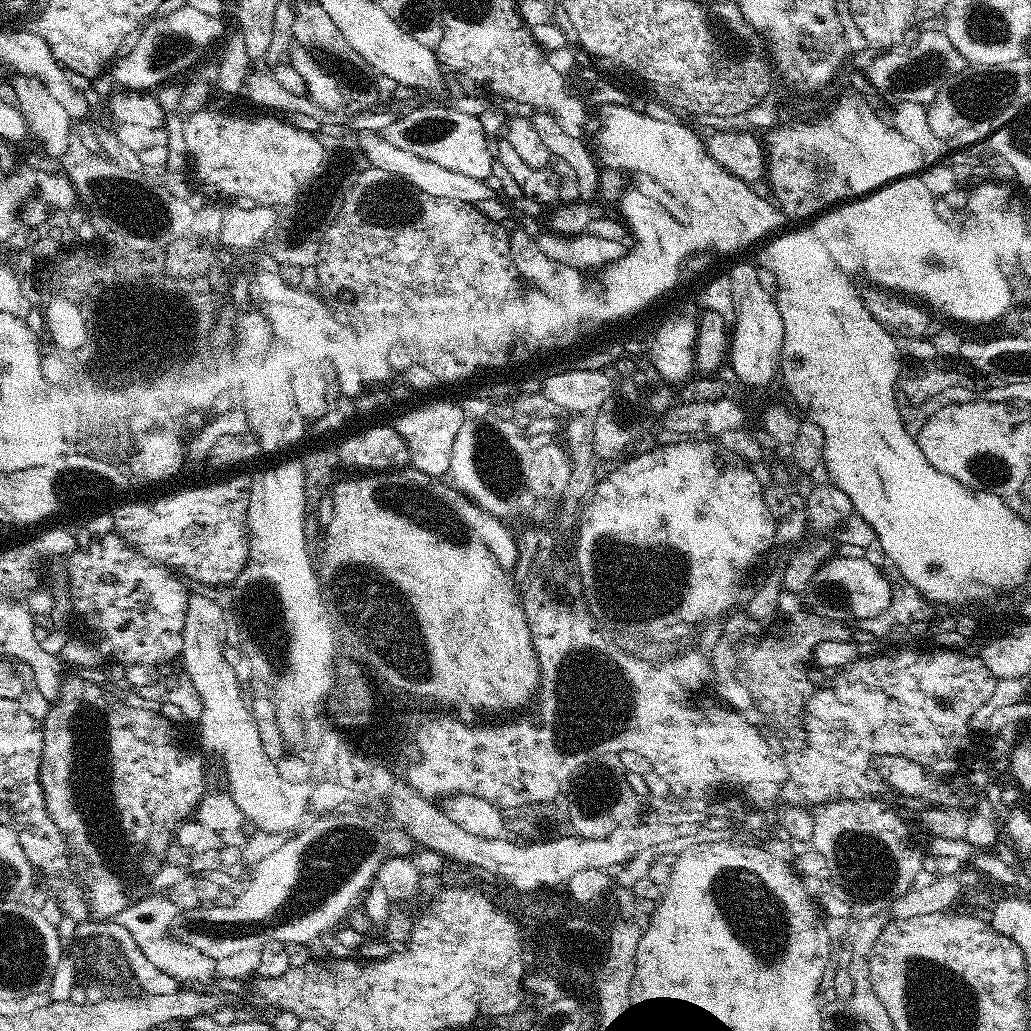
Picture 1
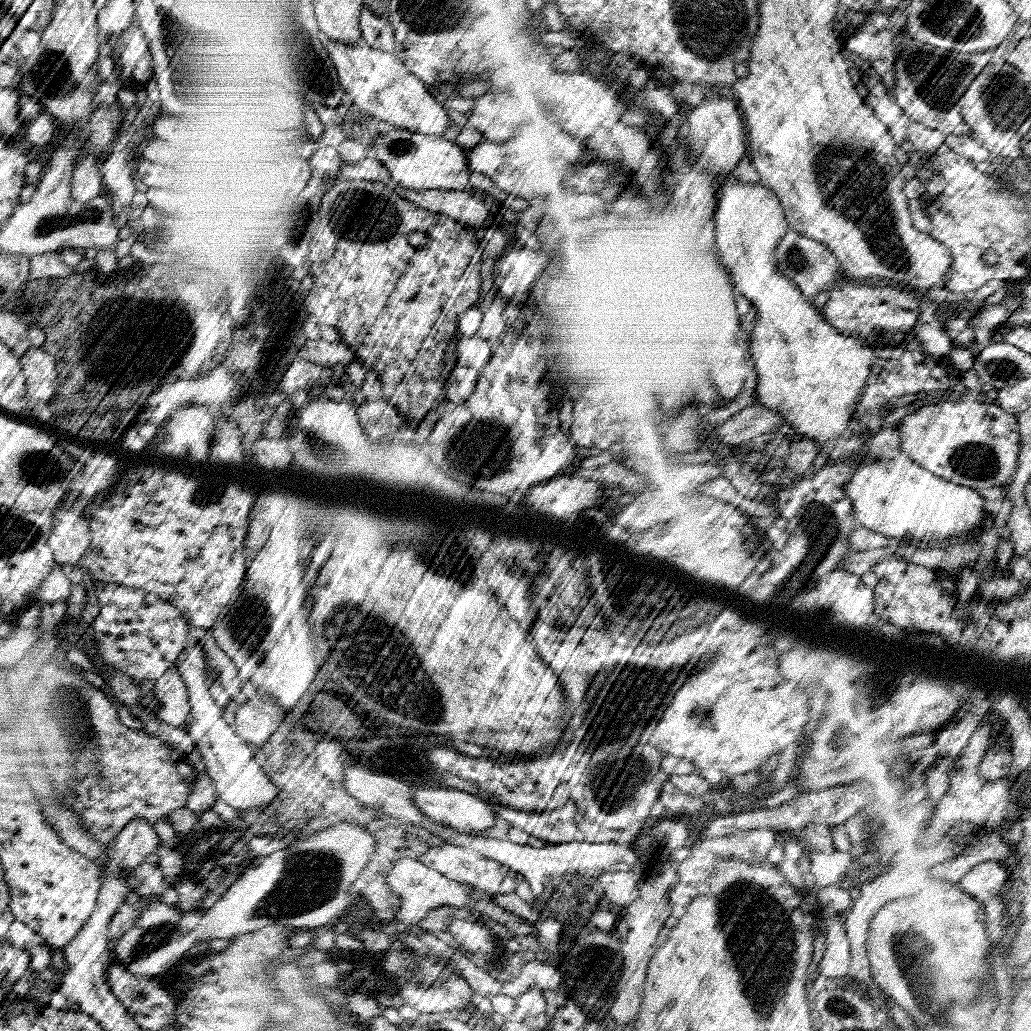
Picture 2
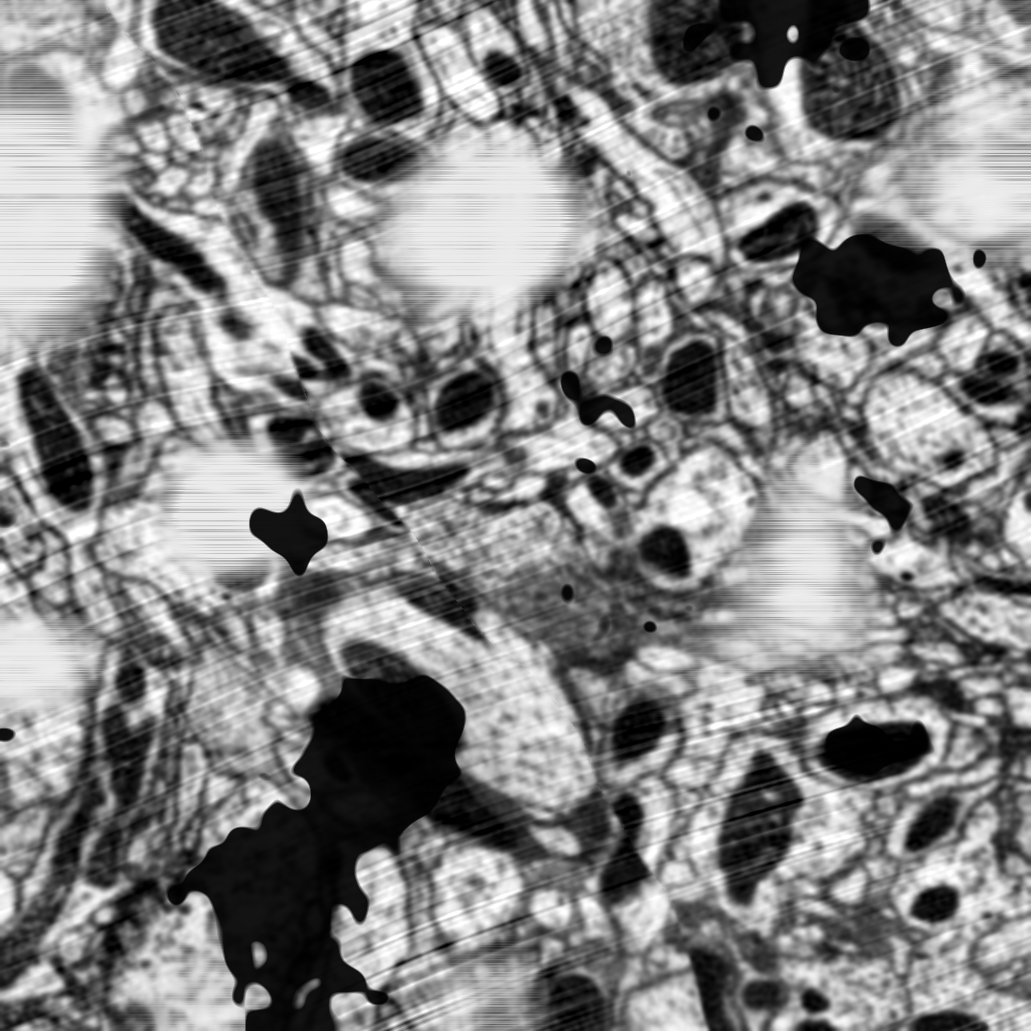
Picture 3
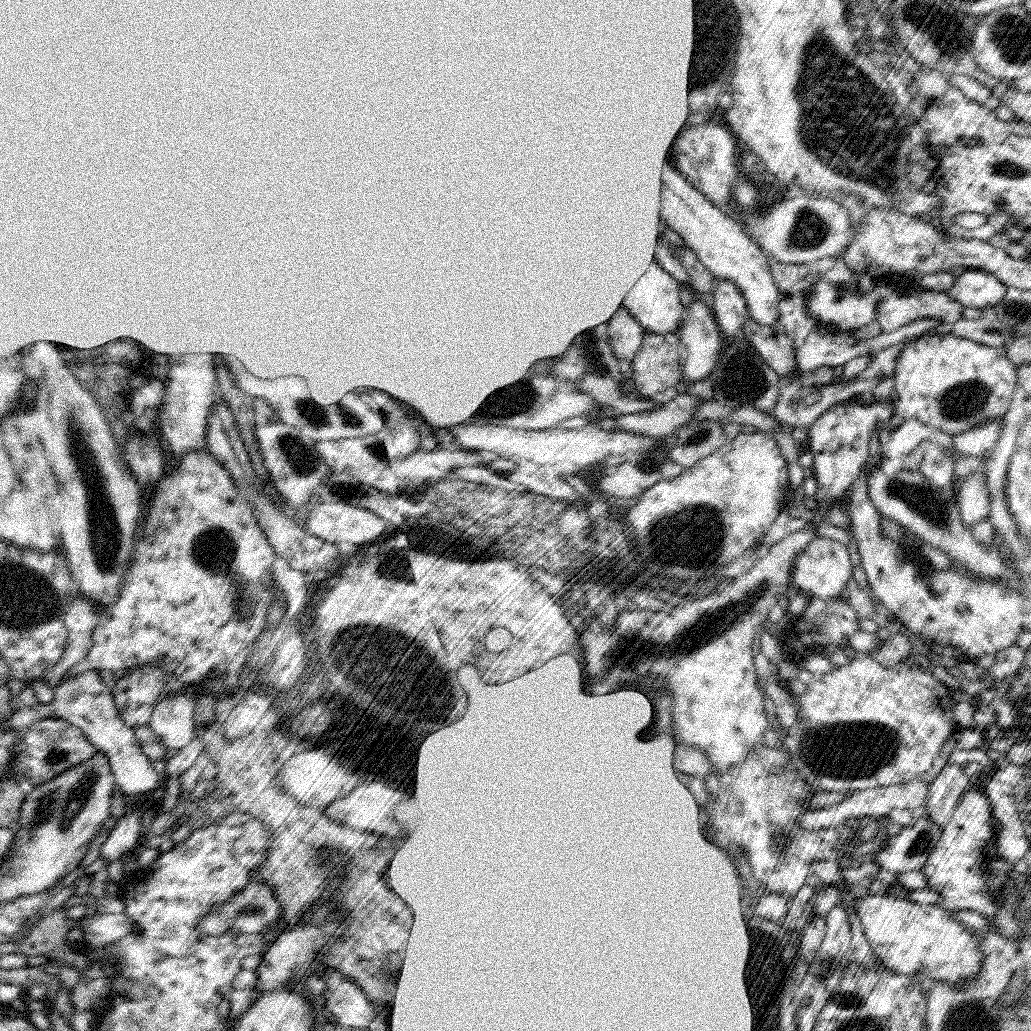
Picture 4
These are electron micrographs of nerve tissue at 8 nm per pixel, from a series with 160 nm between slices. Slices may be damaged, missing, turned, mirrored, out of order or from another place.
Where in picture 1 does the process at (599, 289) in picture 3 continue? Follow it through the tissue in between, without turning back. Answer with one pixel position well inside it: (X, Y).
(841, 368)

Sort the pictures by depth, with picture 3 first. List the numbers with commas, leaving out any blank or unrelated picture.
3, 4, 2, 1

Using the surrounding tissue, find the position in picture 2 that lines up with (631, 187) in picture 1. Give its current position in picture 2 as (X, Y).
(610, 145)

